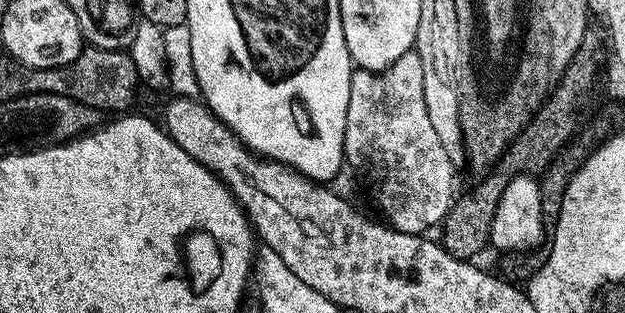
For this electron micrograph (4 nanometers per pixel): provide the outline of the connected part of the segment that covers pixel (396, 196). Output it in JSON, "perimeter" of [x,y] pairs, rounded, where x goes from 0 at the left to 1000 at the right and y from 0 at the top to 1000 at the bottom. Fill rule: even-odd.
{"perimeter":[[[648,169],[627,211],[605,230],[570,220],[563,233],[549,498],[554,527],[563,530],[587,591],[595,639],[619,693],[614,700],[626,732],[650,748],[677,748],[688,722],[701,725],[707,712],[725,642],[725,534],[718,498],[712,498],[712,473],[706,473],[706,447],[699,447],[699,419],[686,387],[686,355],[680,348],[680,243],[669,173]]]}

